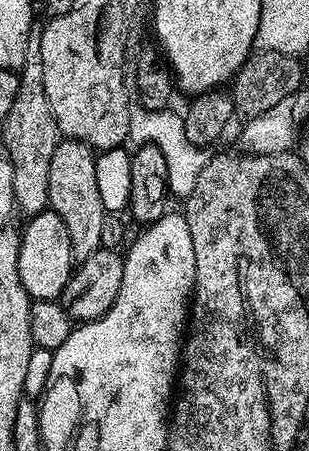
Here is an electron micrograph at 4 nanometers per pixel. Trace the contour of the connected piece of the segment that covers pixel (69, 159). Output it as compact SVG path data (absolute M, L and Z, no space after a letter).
M75 138L60 141L52 154L47 177L47 206L65 224L71 241L71 260L78 264L100 249L101 224L105 224L107 212L103 209L100 191L97 188L95 159L96 151Z

